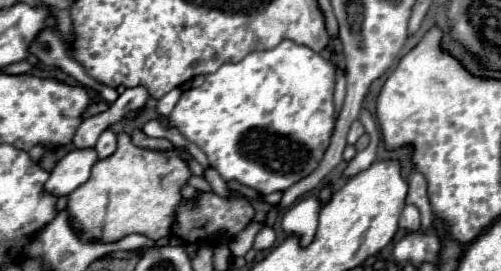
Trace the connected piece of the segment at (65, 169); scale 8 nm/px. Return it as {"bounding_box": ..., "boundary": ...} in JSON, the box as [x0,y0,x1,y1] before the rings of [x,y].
{"bounding_box":[45,148,99,196],"boundary":[[[75,148],[67,152],[51,170],[51,178],[47,180],[45,190],[53,192],[55,196],[71,194],[89,178],[89,172],[97,160],[99,156],[95,148]]]}

